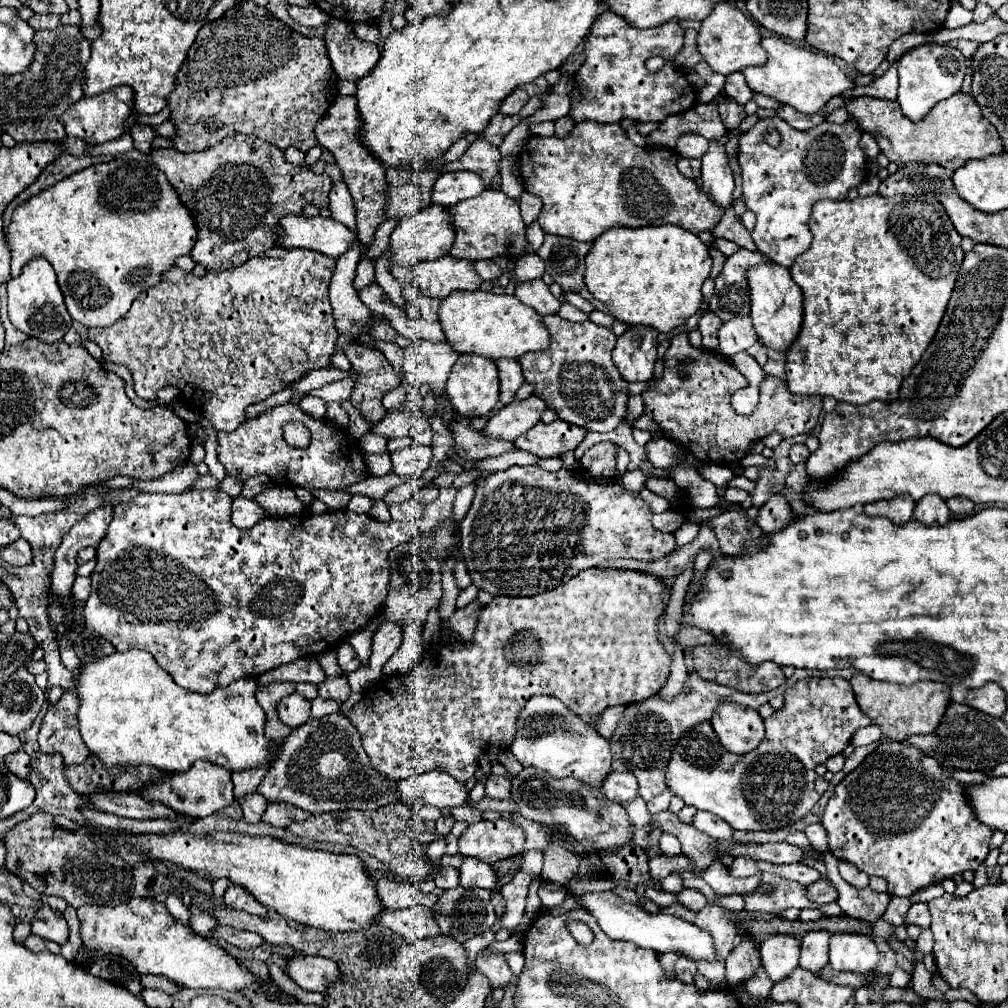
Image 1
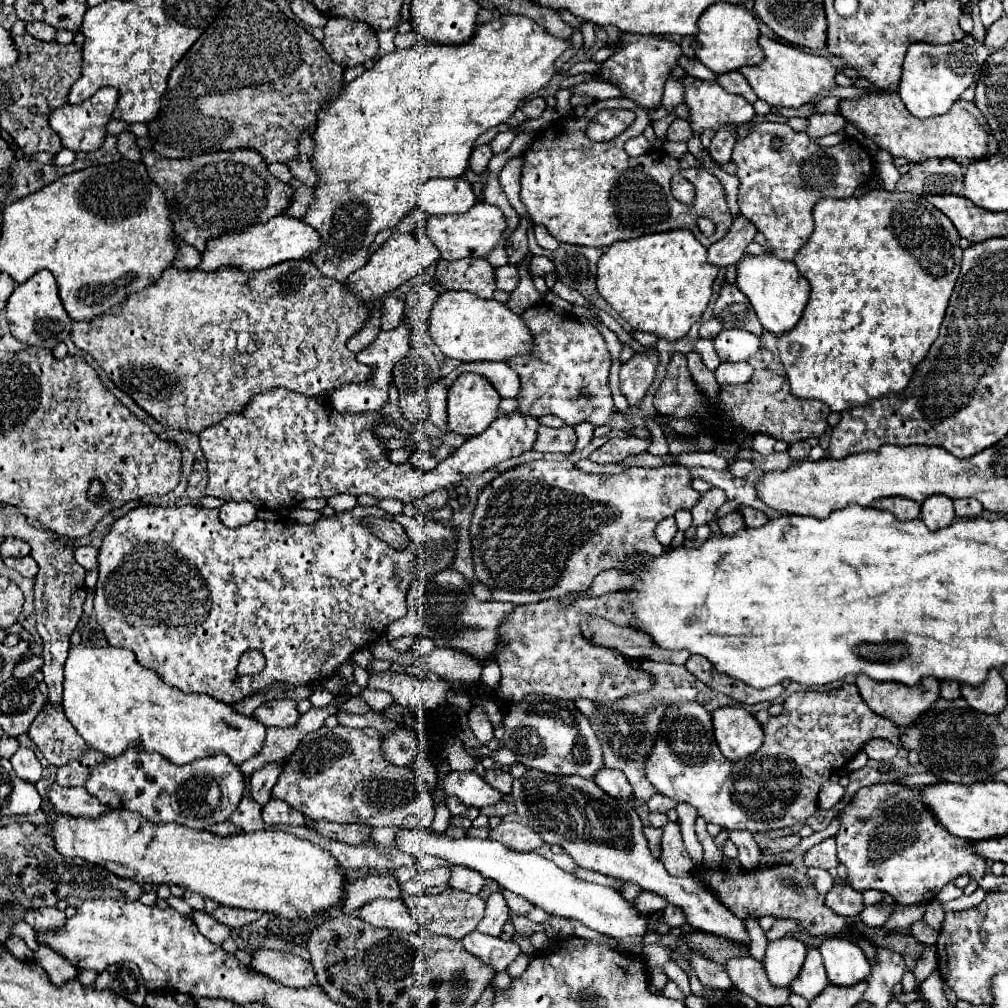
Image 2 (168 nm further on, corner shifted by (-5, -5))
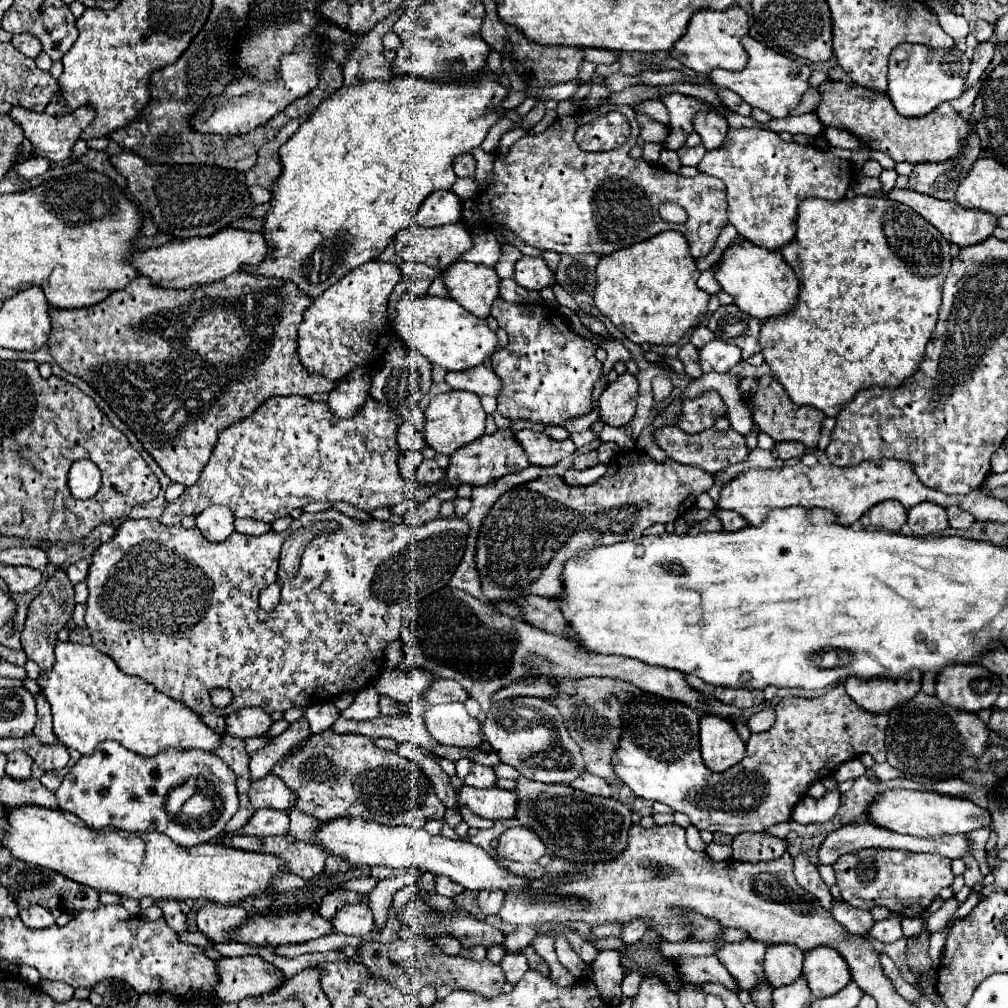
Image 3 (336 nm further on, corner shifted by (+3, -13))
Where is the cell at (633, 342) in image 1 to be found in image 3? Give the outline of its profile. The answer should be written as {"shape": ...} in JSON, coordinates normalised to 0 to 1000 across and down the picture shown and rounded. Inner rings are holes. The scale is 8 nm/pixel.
{"shape":[[[627,370],[615,372],[609,380],[601,384],[593,398],[593,416],[605,424],[619,424],[625,420],[631,408],[633,378]]]}

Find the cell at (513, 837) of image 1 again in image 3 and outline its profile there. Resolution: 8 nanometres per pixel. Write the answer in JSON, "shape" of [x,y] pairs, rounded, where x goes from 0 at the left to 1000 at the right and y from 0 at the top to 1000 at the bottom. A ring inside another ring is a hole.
{"shape":[[[508,820],[500,824],[494,832],[492,846],[498,852],[504,854],[516,854],[516,856],[532,856],[542,848],[542,838],[528,826],[528,822],[520,820]]]}

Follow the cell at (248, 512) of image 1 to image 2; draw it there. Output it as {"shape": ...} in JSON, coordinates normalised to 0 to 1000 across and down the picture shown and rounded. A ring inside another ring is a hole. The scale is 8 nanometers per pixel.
{"shape":[[[226,497],[218,503],[218,517],[224,523],[240,523],[240,521],[250,519],[254,515],[254,509],[256,509],[256,505],[252,501]]]}

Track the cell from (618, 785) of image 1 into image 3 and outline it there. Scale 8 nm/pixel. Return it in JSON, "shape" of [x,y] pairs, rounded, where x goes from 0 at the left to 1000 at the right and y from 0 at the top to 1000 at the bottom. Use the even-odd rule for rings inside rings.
{"shape":[[[577,767],[577,769],[571,771],[571,775],[567,775],[565,779],[567,779],[569,783],[575,783],[575,785],[583,787],[583,789],[595,789],[595,791],[605,791],[605,789],[607,789],[605,779],[603,779],[599,773],[591,771],[591,769],[585,769],[585,767]]]}

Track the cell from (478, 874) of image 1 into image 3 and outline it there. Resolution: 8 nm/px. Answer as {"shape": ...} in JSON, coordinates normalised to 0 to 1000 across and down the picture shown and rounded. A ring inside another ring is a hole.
{"shape":[[[433,868],[431,874],[433,874],[433,886],[435,886],[435,888],[450,890],[450,888],[454,888],[454,886],[460,884],[458,878],[452,878],[450,874],[444,874],[444,870],[437,870],[437,868]]]}

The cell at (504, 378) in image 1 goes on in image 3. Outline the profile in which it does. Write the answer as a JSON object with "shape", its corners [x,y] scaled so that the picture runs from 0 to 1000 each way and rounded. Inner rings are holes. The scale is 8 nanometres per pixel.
{"shape":[[[472,362],[472,366],[444,368],[442,380],[452,388],[466,388],[474,394],[478,394],[478,392],[494,394],[498,388],[496,374],[482,362]]]}

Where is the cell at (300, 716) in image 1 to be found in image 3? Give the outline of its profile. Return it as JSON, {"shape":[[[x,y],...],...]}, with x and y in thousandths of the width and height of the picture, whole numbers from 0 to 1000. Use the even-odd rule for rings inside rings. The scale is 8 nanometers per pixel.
{"shape":[[[254,701],[238,703],[224,711],[224,727],[238,733],[258,731],[268,723],[268,719],[270,719],[268,709],[264,709],[260,703],[254,703]]]}

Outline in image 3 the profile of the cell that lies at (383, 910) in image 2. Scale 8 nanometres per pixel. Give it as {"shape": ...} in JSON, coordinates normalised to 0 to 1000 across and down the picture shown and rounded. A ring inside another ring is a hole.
{"shape":[[[359,894],[337,902],[337,906],[333,906],[333,910],[329,912],[329,918],[335,926],[341,928],[365,928],[371,920],[371,912],[363,894]]]}

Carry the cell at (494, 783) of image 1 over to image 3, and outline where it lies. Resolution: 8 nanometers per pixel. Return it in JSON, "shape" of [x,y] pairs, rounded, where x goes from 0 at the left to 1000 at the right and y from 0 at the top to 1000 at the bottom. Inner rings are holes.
{"shape":[[[470,757],[466,767],[462,769],[460,777],[466,779],[466,781],[472,781],[472,783],[482,783],[482,781],[490,781],[492,779],[492,769],[490,769],[490,765],[486,761]]]}

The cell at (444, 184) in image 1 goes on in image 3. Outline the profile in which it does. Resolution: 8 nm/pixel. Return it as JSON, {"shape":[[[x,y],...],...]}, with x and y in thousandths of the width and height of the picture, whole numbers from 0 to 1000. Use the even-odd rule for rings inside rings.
{"shape":[[[431,189],[415,205],[411,221],[419,225],[437,225],[456,217],[456,197],[448,189]]]}

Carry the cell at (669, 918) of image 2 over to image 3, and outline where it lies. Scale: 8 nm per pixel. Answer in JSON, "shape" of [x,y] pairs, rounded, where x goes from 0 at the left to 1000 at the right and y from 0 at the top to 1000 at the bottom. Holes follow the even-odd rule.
{"shape":[[[635,914],[621,916],[621,918],[617,918],[615,932],[617,932],[621,938],[625,938],[625,936],[631,936],[631,934],[637,930],[637,922],[641,922],[641,920],[639,920],[639,916],[635,916]]]}

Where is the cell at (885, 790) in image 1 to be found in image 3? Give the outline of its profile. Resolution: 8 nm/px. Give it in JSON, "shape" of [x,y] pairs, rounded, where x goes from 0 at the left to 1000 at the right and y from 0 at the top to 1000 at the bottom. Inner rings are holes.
{"shape":[[[855,842],[851,846],[835,848],[829,858],[829,876],[835,886],[835,894],[851,900],[865,902],[869,898],[893,910],[911,910],[929,892],[933,882],[942,880],[946,866],[940,850],[925,846],[901,846],[889,842]]]}

